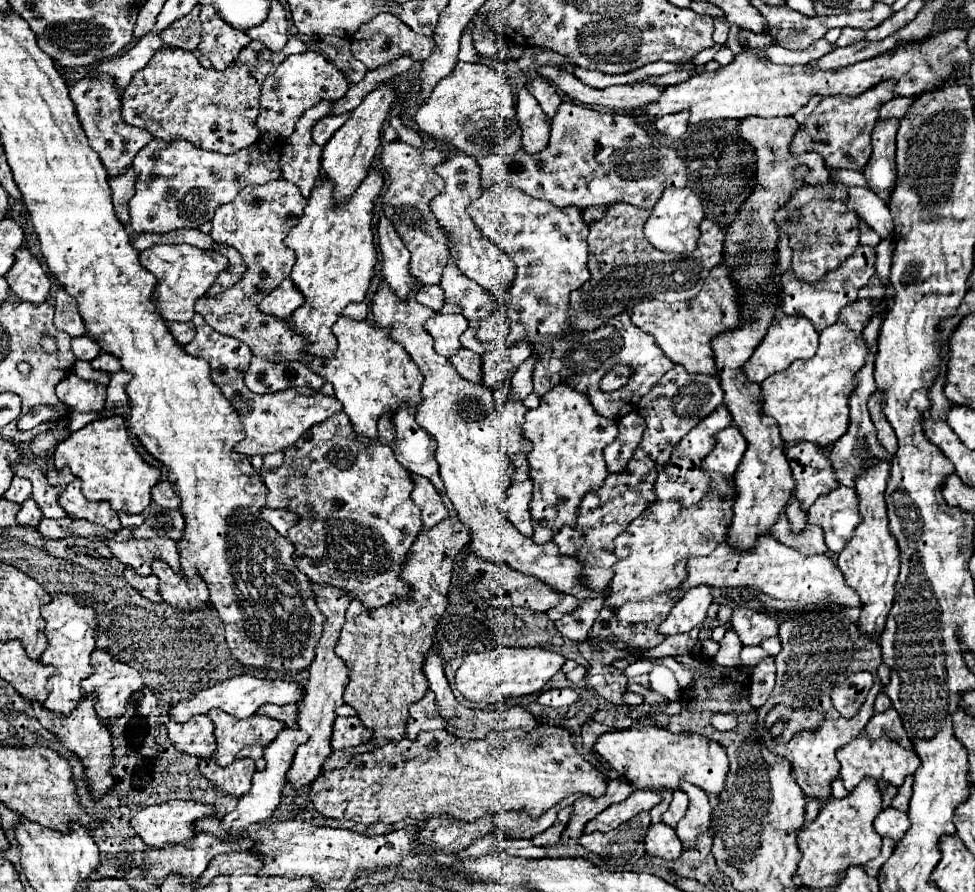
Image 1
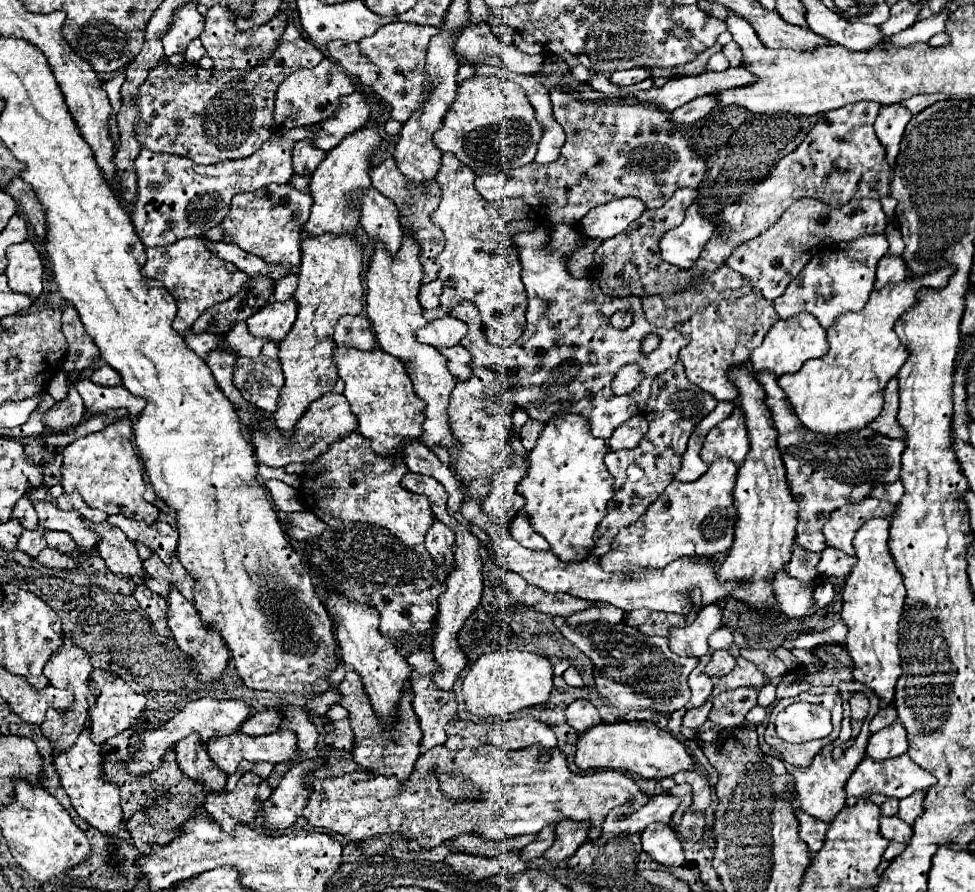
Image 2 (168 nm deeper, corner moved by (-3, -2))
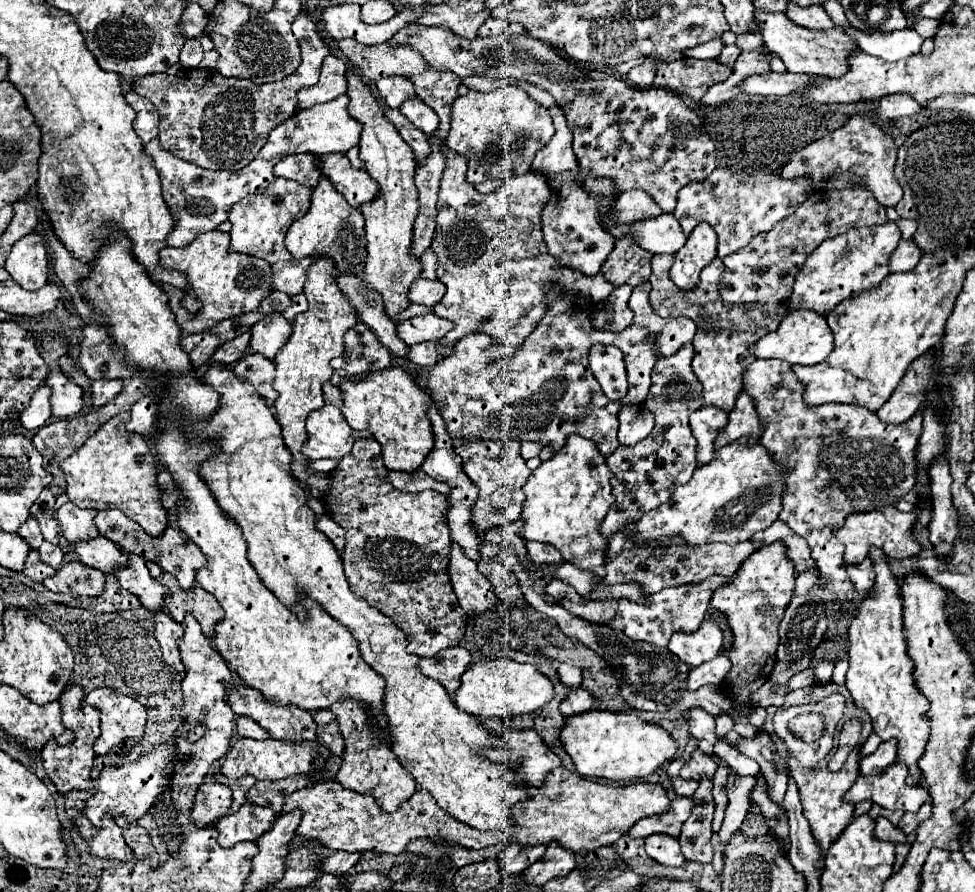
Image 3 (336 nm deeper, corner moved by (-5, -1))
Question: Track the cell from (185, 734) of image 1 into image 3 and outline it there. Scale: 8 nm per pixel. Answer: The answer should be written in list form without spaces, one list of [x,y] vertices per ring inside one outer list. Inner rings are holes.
[[[205,781],[197,793],[191,811],[191,819],[195,825],[211,825],[217,823],[219,817],[227,813],[231,805],[231,789],[217,781]]]

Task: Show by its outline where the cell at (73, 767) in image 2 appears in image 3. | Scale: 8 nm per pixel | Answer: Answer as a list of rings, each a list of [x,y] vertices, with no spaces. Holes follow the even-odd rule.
[[[79,813],[75,817],[75,825],[79,827],[81,835],[87,839],[93,855],[121,859],[121,861],[135,859],[135,853],[131,853],[131,849],[127,849],[127,843],[123,839],[123,831],[115,823],[115,817],[107,815],[103,819],[103,825],[99,829],[95,829],[95,825],[91,825],[87,821],[87,817],[83,817],[83,813]]]

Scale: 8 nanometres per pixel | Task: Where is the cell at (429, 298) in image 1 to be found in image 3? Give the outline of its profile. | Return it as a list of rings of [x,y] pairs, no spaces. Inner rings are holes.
[[[417,279],[409,289],[409,301],[427,305],[429,309],[435,307],[445,293],[445,285],[441,281],[429,281],[429,279]]]

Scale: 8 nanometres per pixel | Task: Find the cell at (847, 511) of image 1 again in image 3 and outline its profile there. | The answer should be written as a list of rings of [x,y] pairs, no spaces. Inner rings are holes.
[[[889,505],[889,507],[867,511],[867,513],[851,513],[843,529],[835,531],[835,537],[845,545],[845,555],[843,555],[845,563],[861,563],[867,557],[869,547],[879,547],[885,551],[887,557],[893,557],[893,559],[907,559],[921,551],[919,543],[915,543],[909,537],[913,523],[915,523],[915,513],[903,513]]]

